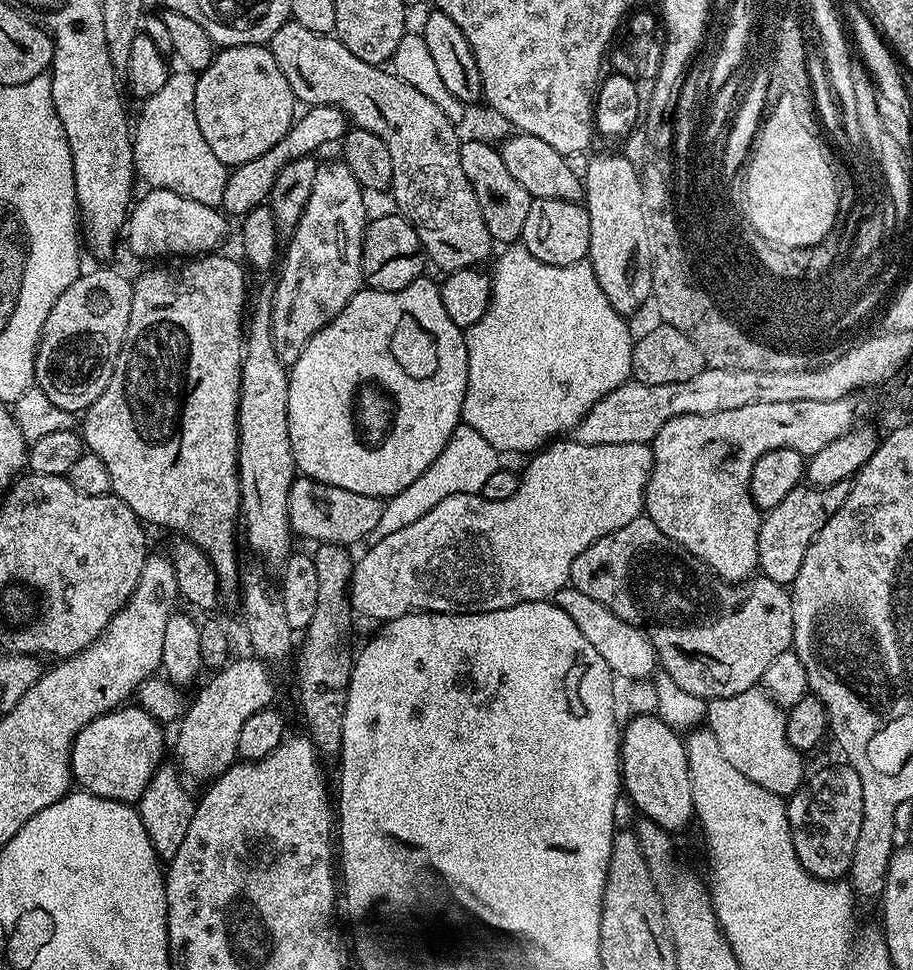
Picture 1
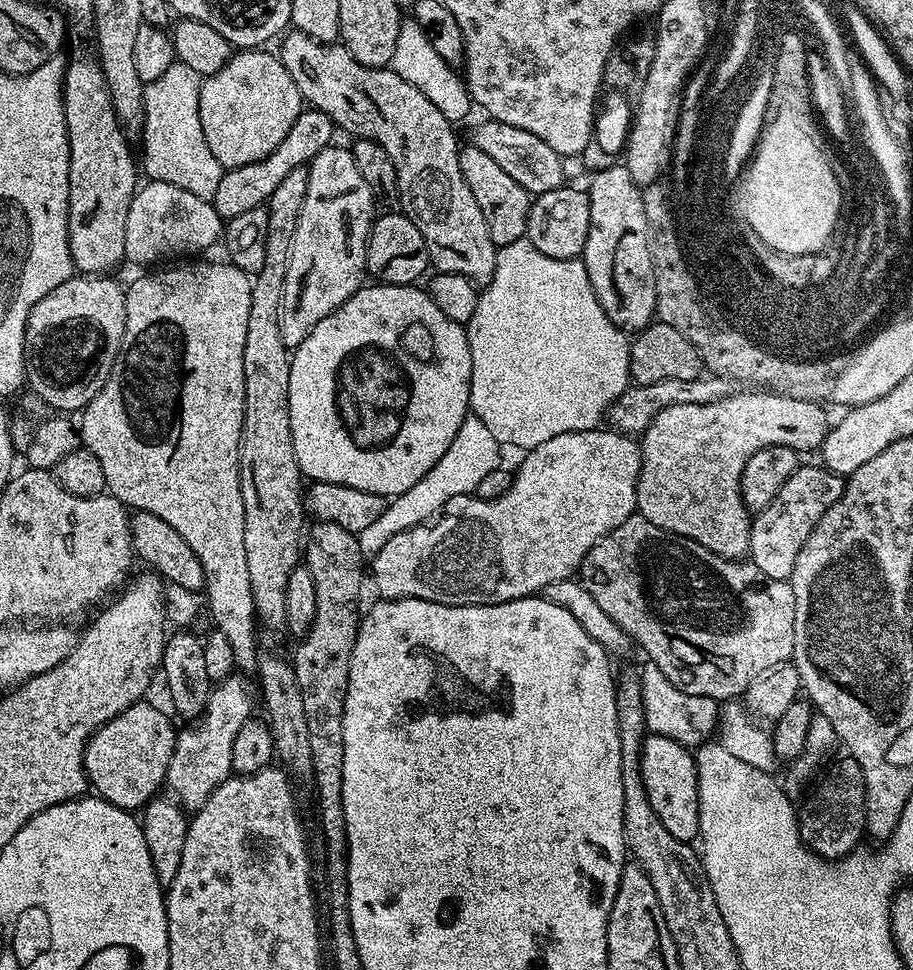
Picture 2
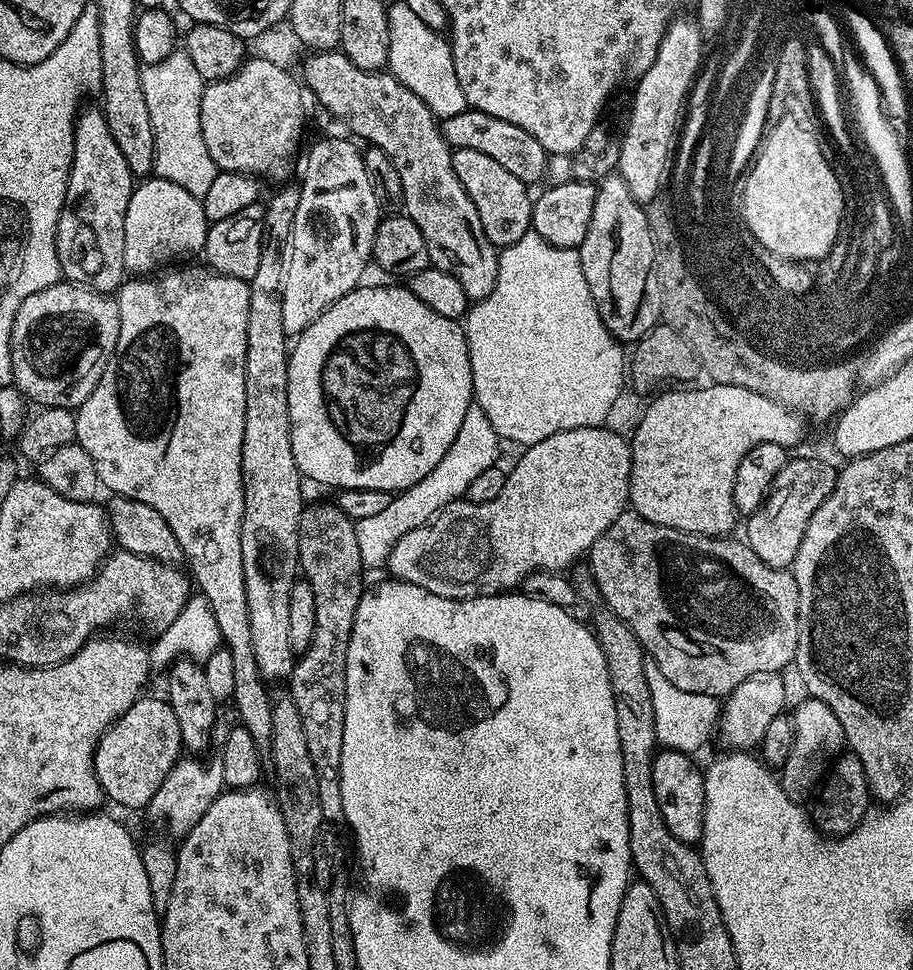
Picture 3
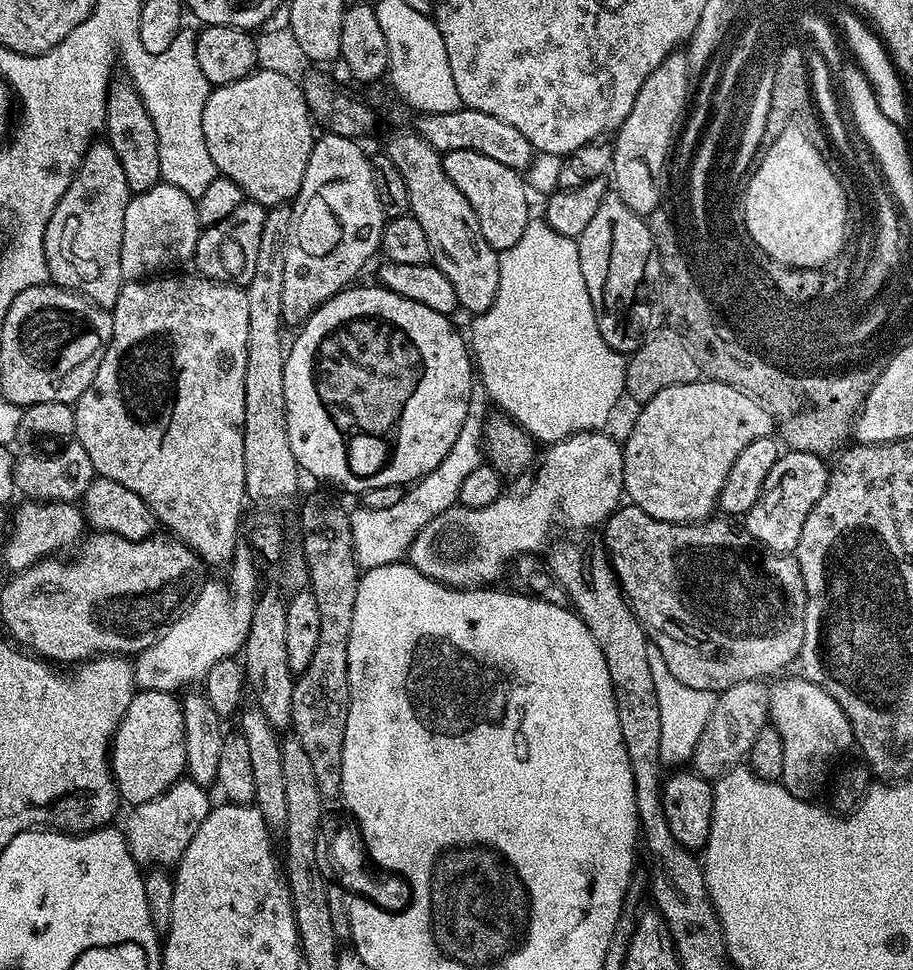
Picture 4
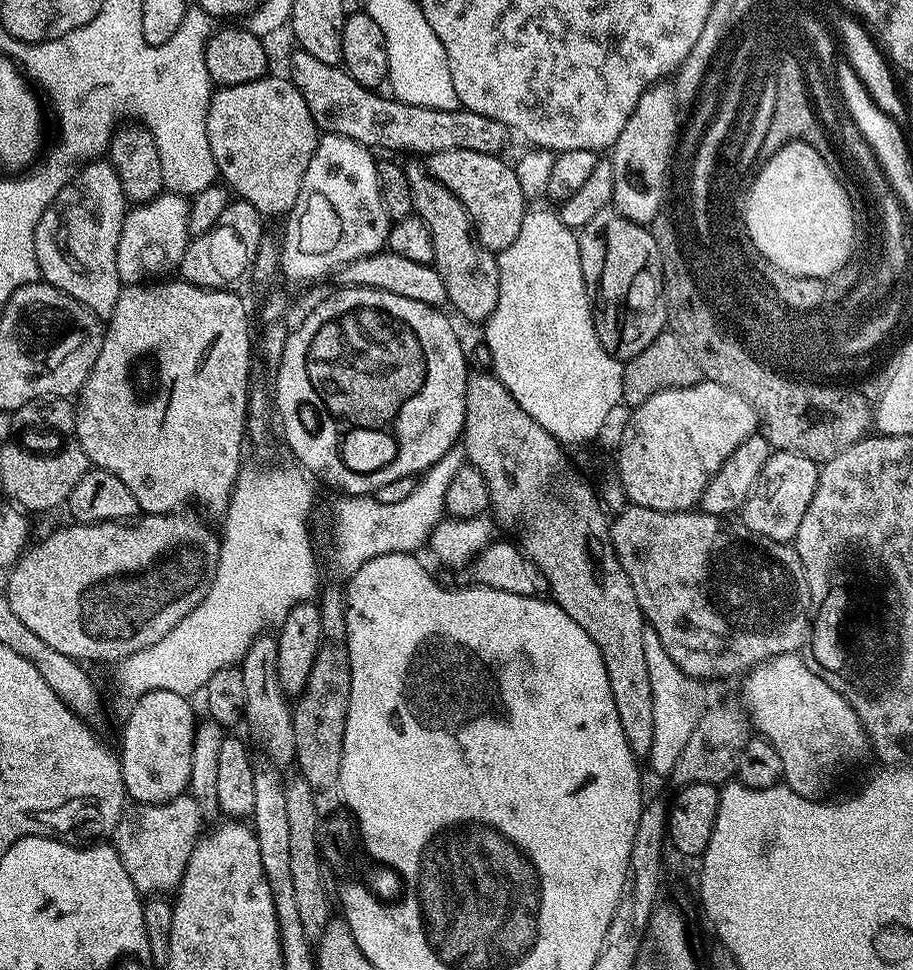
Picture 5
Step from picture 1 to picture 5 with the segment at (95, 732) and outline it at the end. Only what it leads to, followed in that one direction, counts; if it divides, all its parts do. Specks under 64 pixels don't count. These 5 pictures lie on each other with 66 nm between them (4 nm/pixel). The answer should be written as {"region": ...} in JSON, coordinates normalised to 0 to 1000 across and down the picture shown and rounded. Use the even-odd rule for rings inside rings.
{"region":[[[169,711],[164,715],[152,719],[145,730],[145,735],[140,738],[140,743],[136,746],[136,756],[131,759],[131,771],[129,770],[129,782],[131,786],[131,797],[136,803],[136,814],[141,822],[146,821],[149,829],[181,829],[191,823],[203,820],[206,816],[208,806],[208,773],[211,772],[211,753],[217,744],[217,737],[210,731],[211,723],[199,715],[191,715],[191,711]]]}

